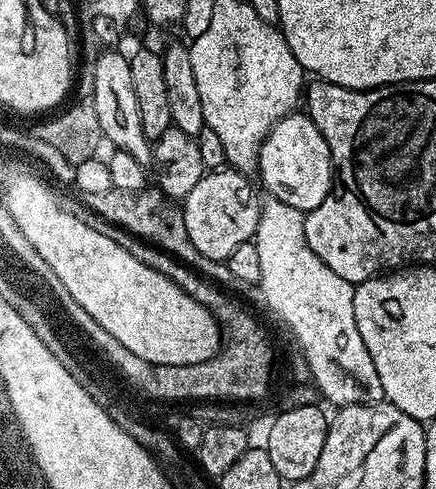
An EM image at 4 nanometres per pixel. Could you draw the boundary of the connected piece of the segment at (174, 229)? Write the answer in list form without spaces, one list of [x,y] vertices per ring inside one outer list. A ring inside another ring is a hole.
[[[145,187],[140,192],[112,190],[105,194],[93,194],[86,197],[85,204],[91,211],[98,214],[100,221],[116,224],[118,228],[123,228],[133,233],[134,236],[138,236],[139,239],[147,241],[148,244],[160,248],[163,252],[174,256],[175,259],[183,261],[194,272],[199,272],[220,288],[231,290],[236,287],[229,266],[224,261],[205,258],[205,254],[201,254],[197,246],[189,242],[189,230],[185,230],[185,218],[182,211],[154,187]]]

